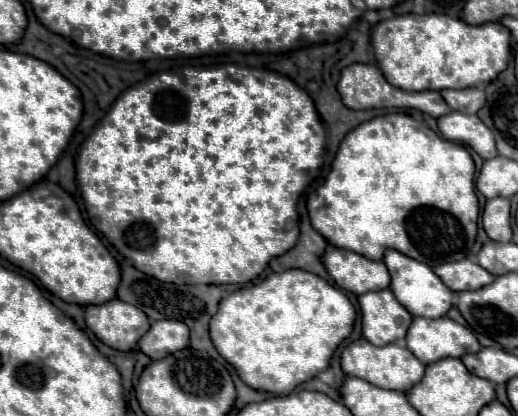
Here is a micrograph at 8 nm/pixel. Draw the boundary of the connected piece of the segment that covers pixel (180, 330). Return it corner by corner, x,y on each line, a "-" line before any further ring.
159,320
139,340
139,350
151,360
165,358
189,346
189,328
177,320

